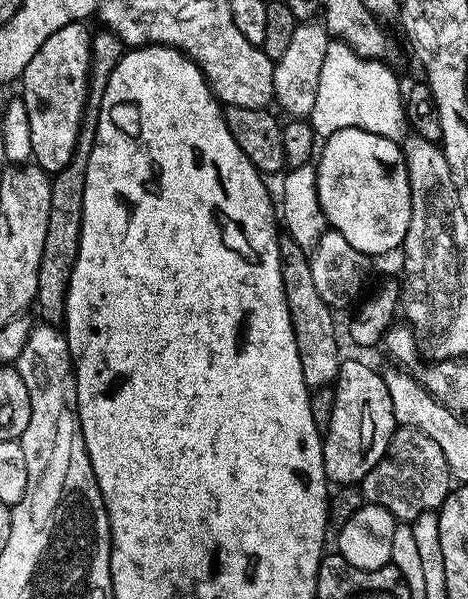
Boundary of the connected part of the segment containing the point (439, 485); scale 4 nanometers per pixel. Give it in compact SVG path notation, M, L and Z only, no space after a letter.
M398 426L388 442L388 450L384 450L380 462L376 462L362 480L360 491L369 503L383 507L396 521L413 522L420 518L420 514L441 508L446 495L452 491L452 477L440 446L436 446L428 434Z

